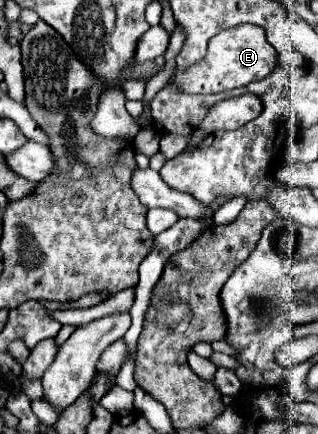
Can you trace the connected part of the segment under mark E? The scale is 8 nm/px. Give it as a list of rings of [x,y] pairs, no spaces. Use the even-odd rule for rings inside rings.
[[[241,24],[213,36],[213,40],[209,42],[205,60],[185,72],[175,72],[173,78],[177,80],[181,90],[189,94],[197,94],[197,92],[209,94],[209,92],[231,90],[231,88],[239,88],[239,86],[247,86],[251,82],[263,80],[273,72],[275,66],[279,66],[279,54],[265,40],[265,30],[261,26]]]

